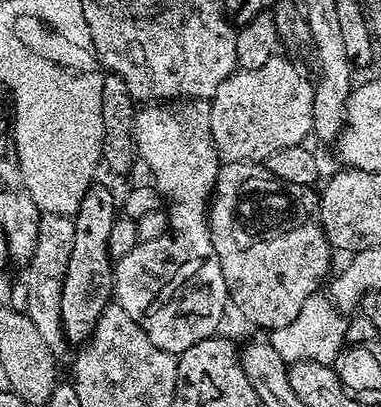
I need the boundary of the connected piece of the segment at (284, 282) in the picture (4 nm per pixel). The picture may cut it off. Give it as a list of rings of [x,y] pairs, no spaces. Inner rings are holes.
[[[220,165],[219,175],[215,180],[215,189],[211,191],[209,209],[207,211],[207,227],[211,229],[211,240],[213,248],[220,261],[221,272],[225,276],[227,285],[227,297],[230,305],[236,306],[249,321],[255,326],[260,326],[264,332],[280,330],[283,326],[289,325],[301,310],[307,298],[301,298],[301,288],[307,288],[307,284],[314,284],[316,287],[324,281],[321,272],[329,272],[325,264],[333,264],[333,251],[327,243],[325,232],[313,232],[309,228],[299,228],[297,232],[287,232],[281,236],[271,238],[269,242],[253,242],[251,236],[243,234],[239,226],[235,226],[235,218],[231,214],[231,190],[229,182],[225,182],[227,170]],[[291,244],[297,250],[297,256],[301,252],[301,258],[291,258]]]

